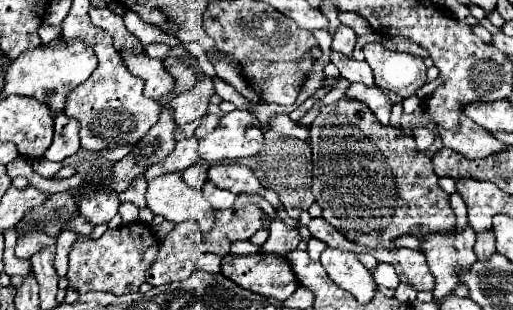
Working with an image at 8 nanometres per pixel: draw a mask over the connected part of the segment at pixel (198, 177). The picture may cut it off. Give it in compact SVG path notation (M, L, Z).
M197 161L191 167L187 167L185 171L181 171L181 177L189 187L201 189L201 185L205 185L205 181L207 181L207 165Z

